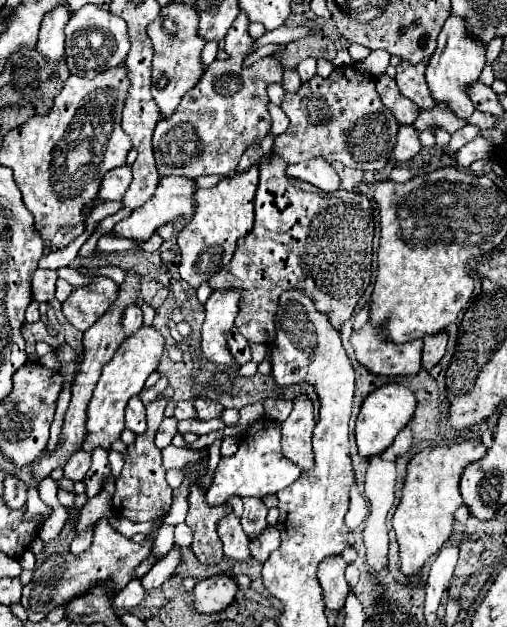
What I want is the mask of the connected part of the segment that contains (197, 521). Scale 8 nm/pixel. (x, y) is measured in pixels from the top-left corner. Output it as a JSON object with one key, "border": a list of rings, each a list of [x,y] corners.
{"border":[[[203,457],[197,461],[199,471],[193,477],[189,485],[189,513],[187,513],[187,525],[193,529],[193,543],[191,549],[199,563],[203,565],[217,565],[223,557],[221,553],[221,541],[217,535],[217,521],[225,515],[229,515],[233,509],[229,503],[223,503],[221,507],[209,507],[205,501],[207,487],[201,485],[203,475],[207,473],[207,461],[209,457]]]}

